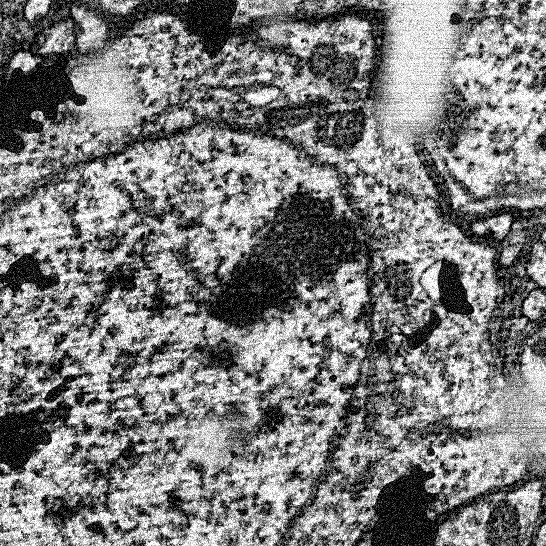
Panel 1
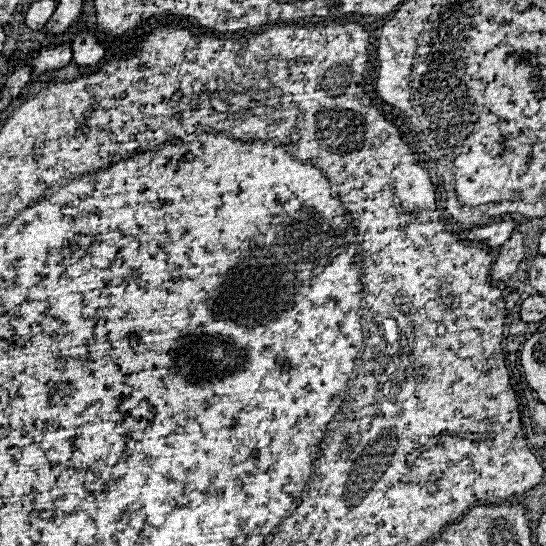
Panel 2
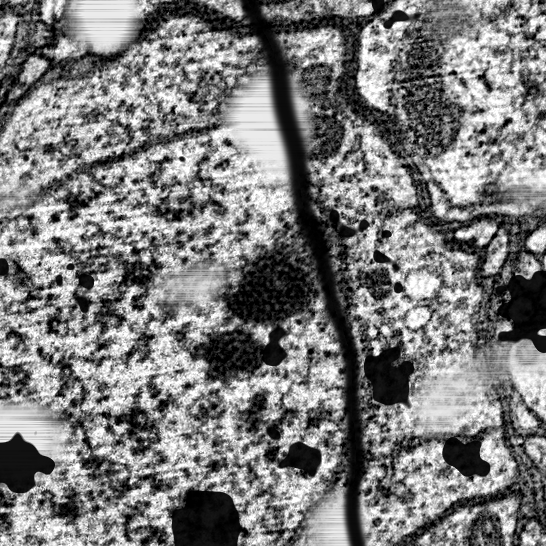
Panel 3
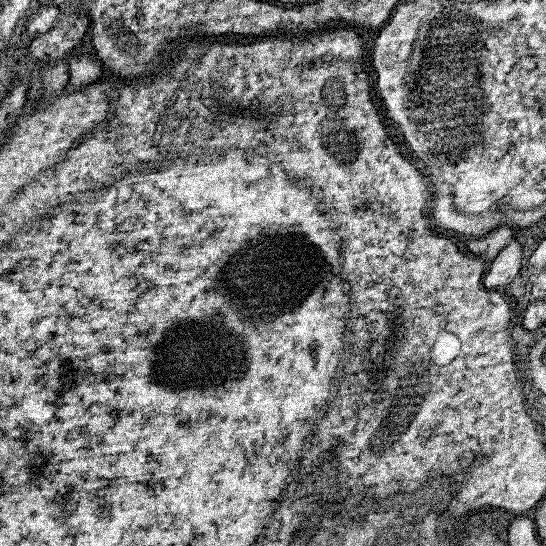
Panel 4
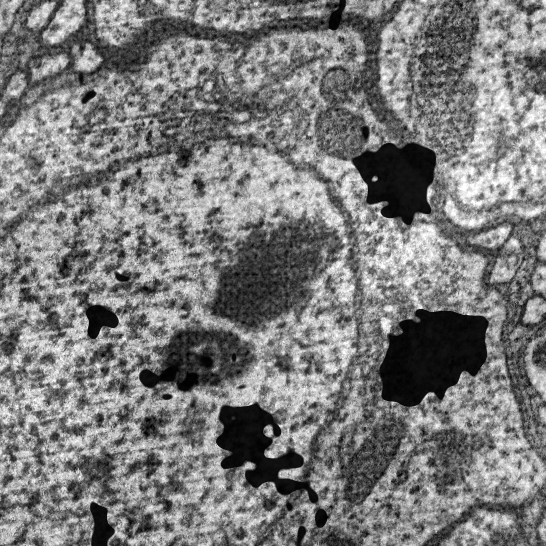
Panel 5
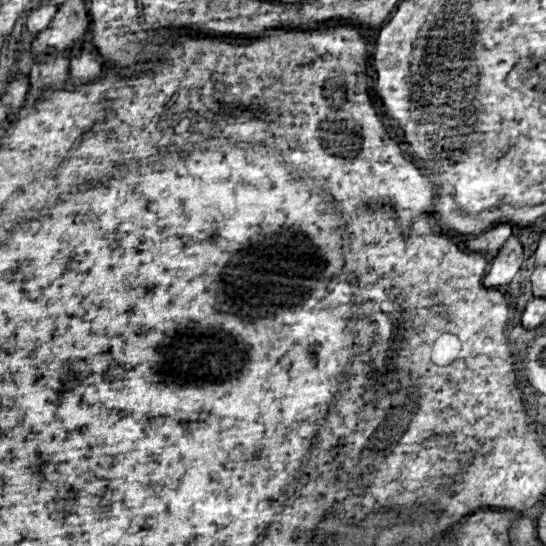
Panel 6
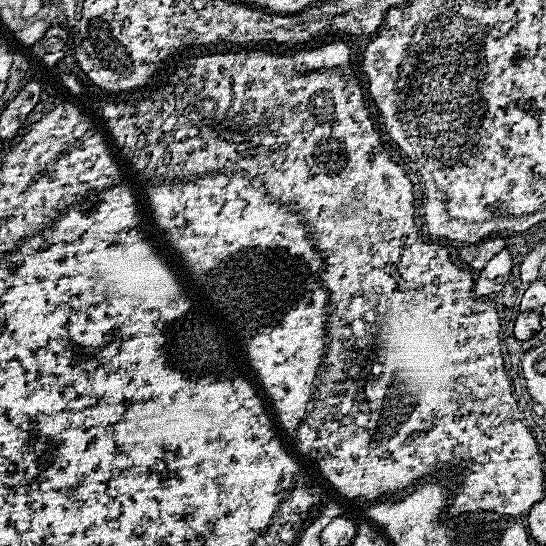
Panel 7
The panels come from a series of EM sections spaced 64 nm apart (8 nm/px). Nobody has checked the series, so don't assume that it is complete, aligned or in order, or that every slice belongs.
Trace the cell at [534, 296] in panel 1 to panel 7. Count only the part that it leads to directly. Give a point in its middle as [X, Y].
[528, 325]

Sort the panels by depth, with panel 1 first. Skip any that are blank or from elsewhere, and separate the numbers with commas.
1, 3, 2, 5, 6, 4, 7

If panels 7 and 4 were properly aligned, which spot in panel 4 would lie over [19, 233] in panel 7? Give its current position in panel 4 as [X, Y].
[9, 240]

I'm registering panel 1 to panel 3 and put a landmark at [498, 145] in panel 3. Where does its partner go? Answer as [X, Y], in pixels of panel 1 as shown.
[512, 142]

